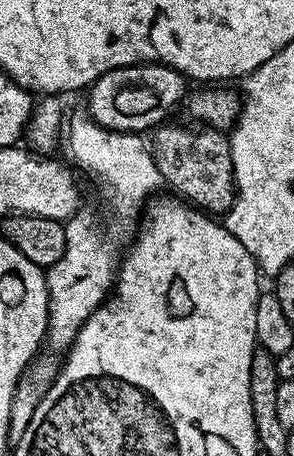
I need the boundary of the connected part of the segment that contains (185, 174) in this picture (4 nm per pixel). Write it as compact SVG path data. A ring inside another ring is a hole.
M171 122L163 123L161 126L153 129L152 137L154 136L154 164L159 177L163 181L166 180L171 184L173 191L177 193L181 199L189 202L193 207L207 213L207 214L224 214L234 204L234 167L232 166L232 150L230 149L230 142L225 131L212 128L209 126L190 126L194 128L185 128L182 124L170 124Z

